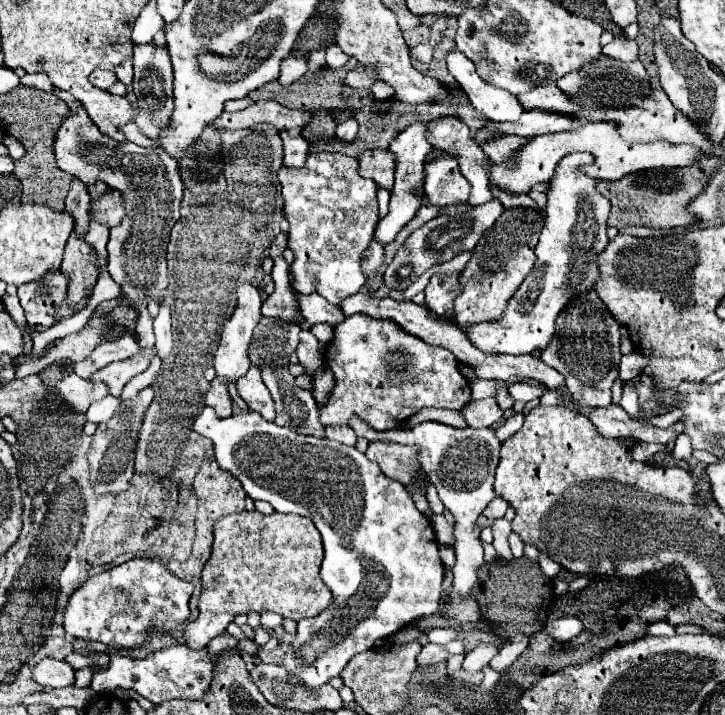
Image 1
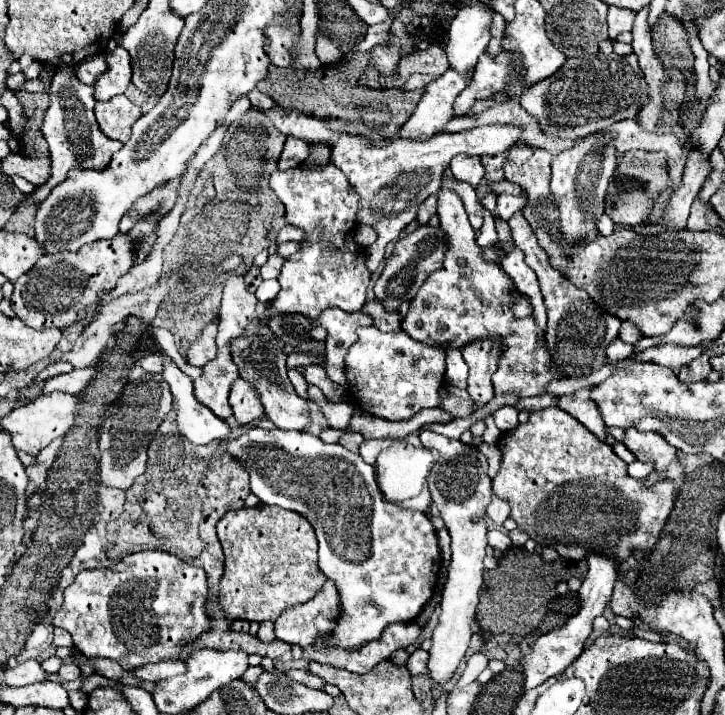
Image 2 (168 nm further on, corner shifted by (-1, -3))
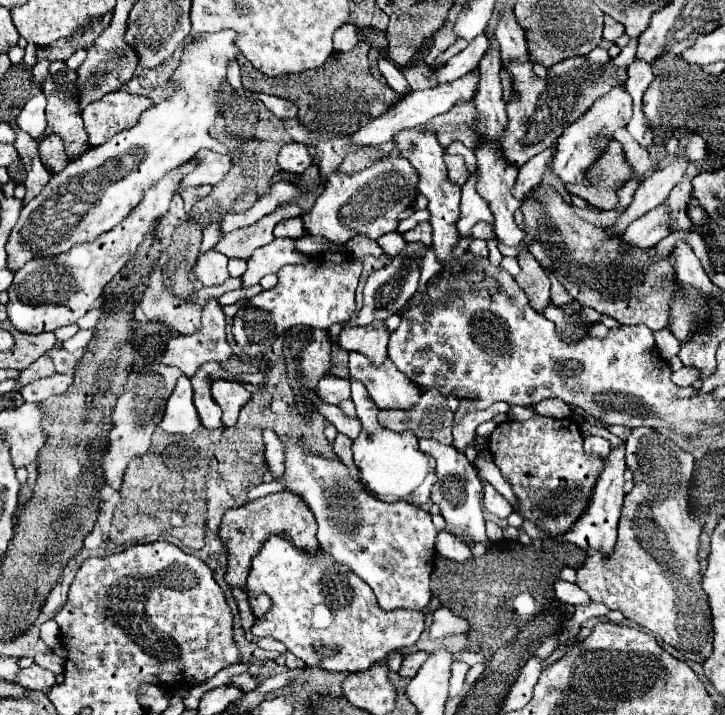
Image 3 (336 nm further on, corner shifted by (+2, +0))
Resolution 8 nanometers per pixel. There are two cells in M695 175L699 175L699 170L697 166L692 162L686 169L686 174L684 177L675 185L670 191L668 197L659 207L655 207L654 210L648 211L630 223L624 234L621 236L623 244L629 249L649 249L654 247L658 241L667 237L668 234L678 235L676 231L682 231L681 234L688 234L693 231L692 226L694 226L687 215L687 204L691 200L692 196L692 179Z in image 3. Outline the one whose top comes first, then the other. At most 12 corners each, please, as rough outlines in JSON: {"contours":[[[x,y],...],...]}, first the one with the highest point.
{"contours":[[[692,162],[663,202],[671,220],[670,234],[688,234],[694,226],[687,215],[692,179]],[[664,204],[630,223],[629,249],[649,249],[670,234]]]}

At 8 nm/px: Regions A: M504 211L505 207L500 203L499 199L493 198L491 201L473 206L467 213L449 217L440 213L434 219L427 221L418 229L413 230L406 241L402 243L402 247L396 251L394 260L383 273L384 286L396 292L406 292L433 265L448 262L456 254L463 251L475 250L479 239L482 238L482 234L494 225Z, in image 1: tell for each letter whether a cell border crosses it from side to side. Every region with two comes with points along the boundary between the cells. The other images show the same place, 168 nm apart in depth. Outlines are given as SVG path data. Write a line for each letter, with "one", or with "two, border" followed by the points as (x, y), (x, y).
A: one

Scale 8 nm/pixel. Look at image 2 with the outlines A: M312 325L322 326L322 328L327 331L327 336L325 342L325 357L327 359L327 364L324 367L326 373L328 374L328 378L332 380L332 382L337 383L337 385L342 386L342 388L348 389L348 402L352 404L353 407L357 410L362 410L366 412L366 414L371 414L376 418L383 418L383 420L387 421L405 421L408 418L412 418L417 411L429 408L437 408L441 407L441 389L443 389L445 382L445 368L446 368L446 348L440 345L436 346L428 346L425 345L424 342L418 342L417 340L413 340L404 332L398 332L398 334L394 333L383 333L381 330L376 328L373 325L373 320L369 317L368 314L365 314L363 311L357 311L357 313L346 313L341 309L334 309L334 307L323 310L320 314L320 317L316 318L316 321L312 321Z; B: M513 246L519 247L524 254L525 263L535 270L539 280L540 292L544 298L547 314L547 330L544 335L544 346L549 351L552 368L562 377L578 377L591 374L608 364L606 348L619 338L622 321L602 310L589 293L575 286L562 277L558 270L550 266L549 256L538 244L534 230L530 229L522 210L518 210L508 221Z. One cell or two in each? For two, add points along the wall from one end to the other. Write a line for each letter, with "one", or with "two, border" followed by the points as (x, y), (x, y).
A: two, border (372, 325), (361, 325), (355, 331), (357, 338), (344, 355), (345, 383), (348, 388)
B: one

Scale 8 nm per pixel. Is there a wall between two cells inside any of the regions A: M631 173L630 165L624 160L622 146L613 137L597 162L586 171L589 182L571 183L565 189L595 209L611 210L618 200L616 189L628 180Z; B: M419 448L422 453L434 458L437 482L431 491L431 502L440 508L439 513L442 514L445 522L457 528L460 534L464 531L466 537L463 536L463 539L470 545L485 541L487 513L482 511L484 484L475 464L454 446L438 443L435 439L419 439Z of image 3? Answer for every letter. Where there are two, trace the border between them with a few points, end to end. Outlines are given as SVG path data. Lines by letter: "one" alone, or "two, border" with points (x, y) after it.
A: one
B: one

